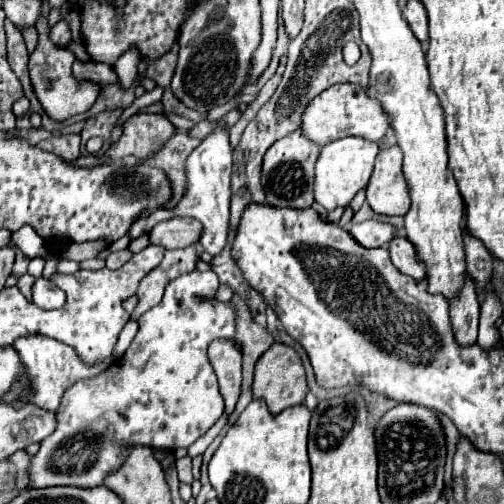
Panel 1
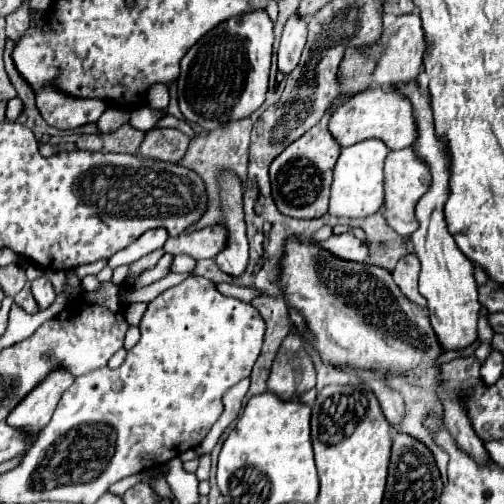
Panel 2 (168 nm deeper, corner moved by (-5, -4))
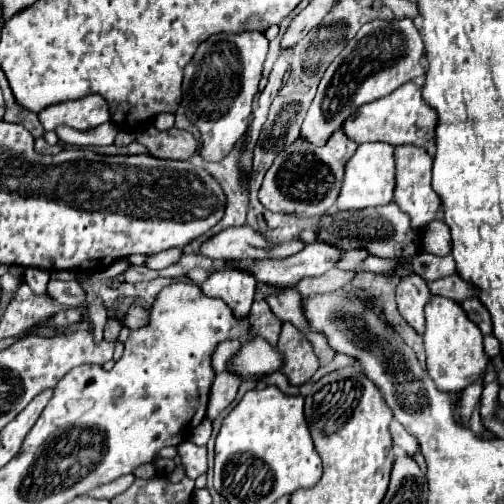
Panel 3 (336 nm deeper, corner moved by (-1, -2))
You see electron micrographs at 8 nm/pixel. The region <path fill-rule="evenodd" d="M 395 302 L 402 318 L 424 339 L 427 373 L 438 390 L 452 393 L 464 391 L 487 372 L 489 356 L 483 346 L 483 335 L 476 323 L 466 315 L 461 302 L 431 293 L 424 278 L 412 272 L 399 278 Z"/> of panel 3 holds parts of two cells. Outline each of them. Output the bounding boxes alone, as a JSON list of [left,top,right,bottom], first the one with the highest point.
[[395,272,431,333],[421,293,490,392]]

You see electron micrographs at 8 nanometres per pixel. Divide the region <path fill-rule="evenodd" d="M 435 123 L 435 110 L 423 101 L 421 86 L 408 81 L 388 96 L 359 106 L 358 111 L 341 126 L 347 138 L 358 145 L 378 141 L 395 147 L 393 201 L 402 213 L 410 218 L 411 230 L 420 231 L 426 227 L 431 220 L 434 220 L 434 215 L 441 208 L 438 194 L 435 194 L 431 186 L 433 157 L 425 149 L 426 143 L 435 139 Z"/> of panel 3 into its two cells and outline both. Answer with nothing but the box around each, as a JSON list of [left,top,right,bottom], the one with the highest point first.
[[341,81,435,147],[393,145,441,231]]

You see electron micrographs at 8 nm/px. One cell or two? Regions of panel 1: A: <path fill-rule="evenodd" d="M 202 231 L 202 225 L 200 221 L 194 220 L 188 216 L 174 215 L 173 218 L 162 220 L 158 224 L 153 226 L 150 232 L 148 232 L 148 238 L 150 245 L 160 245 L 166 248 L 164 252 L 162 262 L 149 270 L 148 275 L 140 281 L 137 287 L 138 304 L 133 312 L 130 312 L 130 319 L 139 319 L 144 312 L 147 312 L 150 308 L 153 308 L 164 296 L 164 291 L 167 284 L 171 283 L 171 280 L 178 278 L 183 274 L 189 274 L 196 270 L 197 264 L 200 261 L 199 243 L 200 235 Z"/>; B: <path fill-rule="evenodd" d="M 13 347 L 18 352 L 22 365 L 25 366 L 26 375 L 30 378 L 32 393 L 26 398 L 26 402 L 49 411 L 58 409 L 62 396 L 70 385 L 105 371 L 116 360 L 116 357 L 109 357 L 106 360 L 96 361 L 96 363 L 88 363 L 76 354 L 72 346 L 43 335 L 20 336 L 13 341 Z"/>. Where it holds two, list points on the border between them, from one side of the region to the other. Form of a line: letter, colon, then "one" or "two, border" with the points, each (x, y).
A: two, border (197, 243), (193, 242), (185, 247), (166, 249)
B: one

